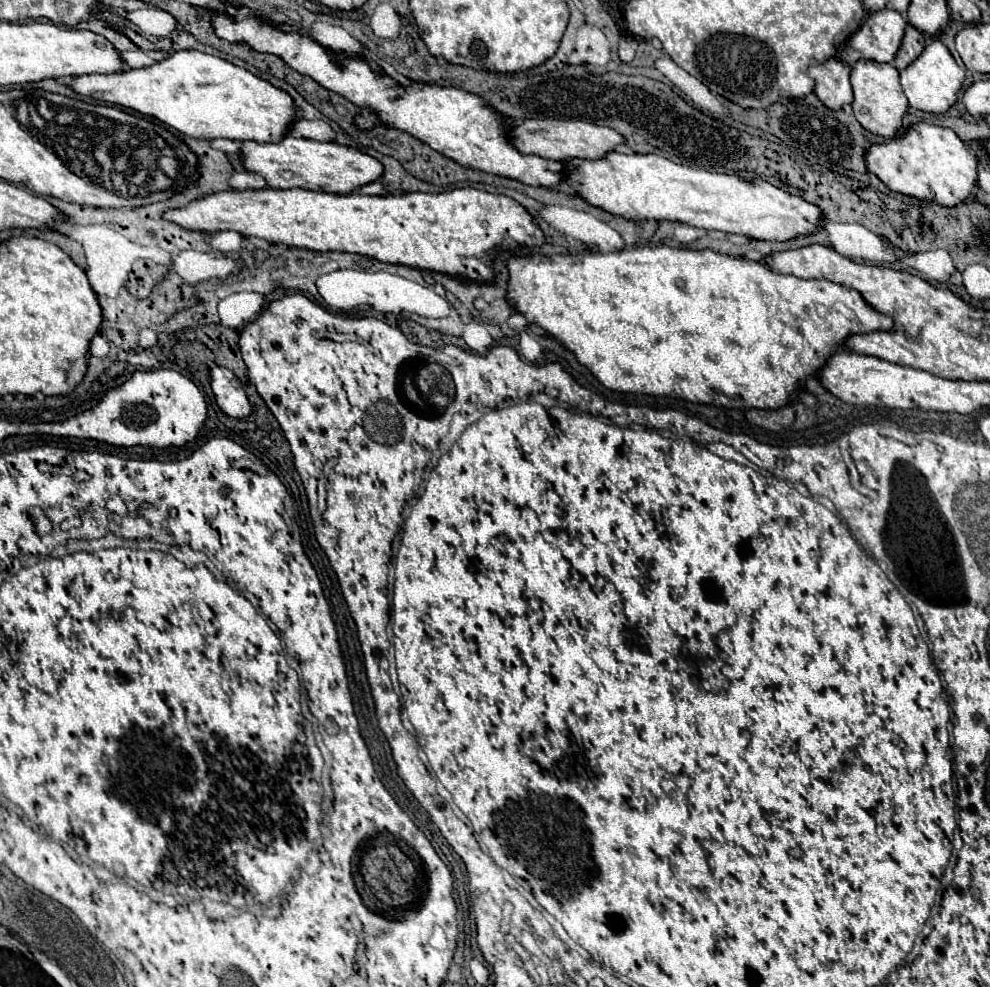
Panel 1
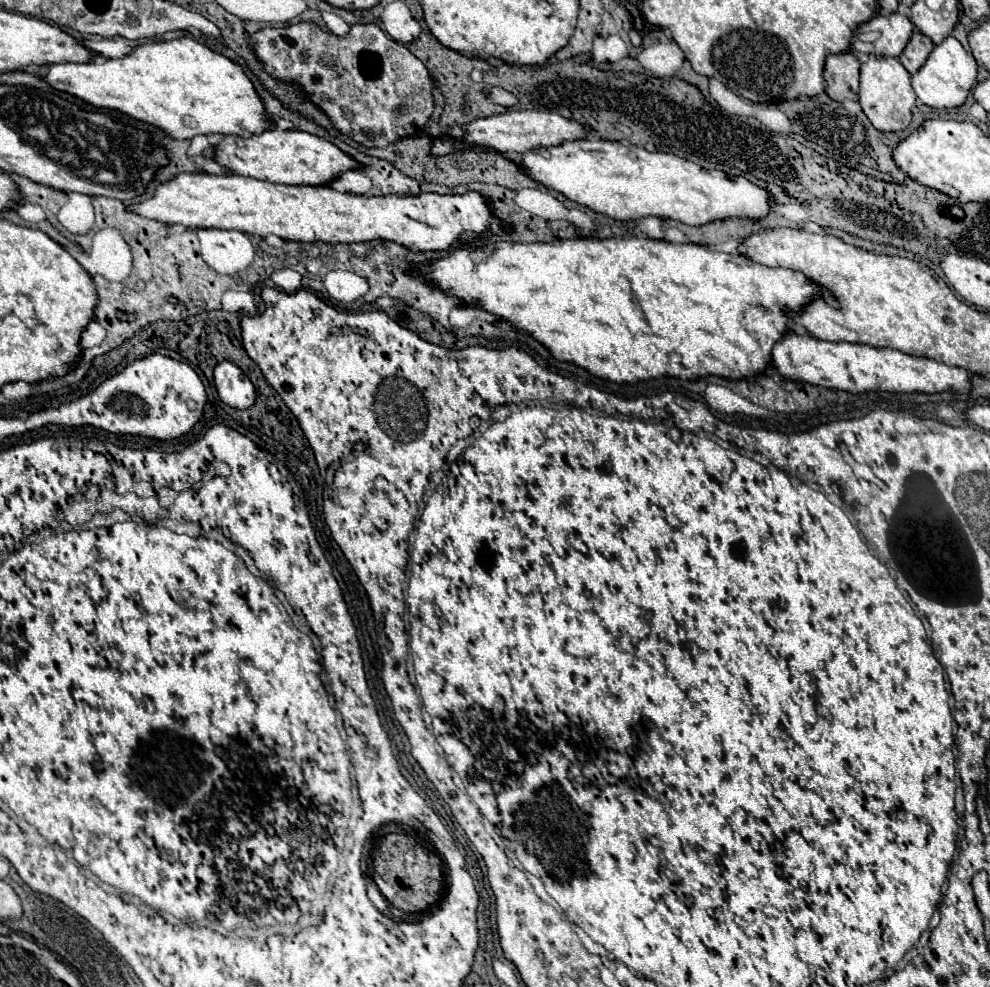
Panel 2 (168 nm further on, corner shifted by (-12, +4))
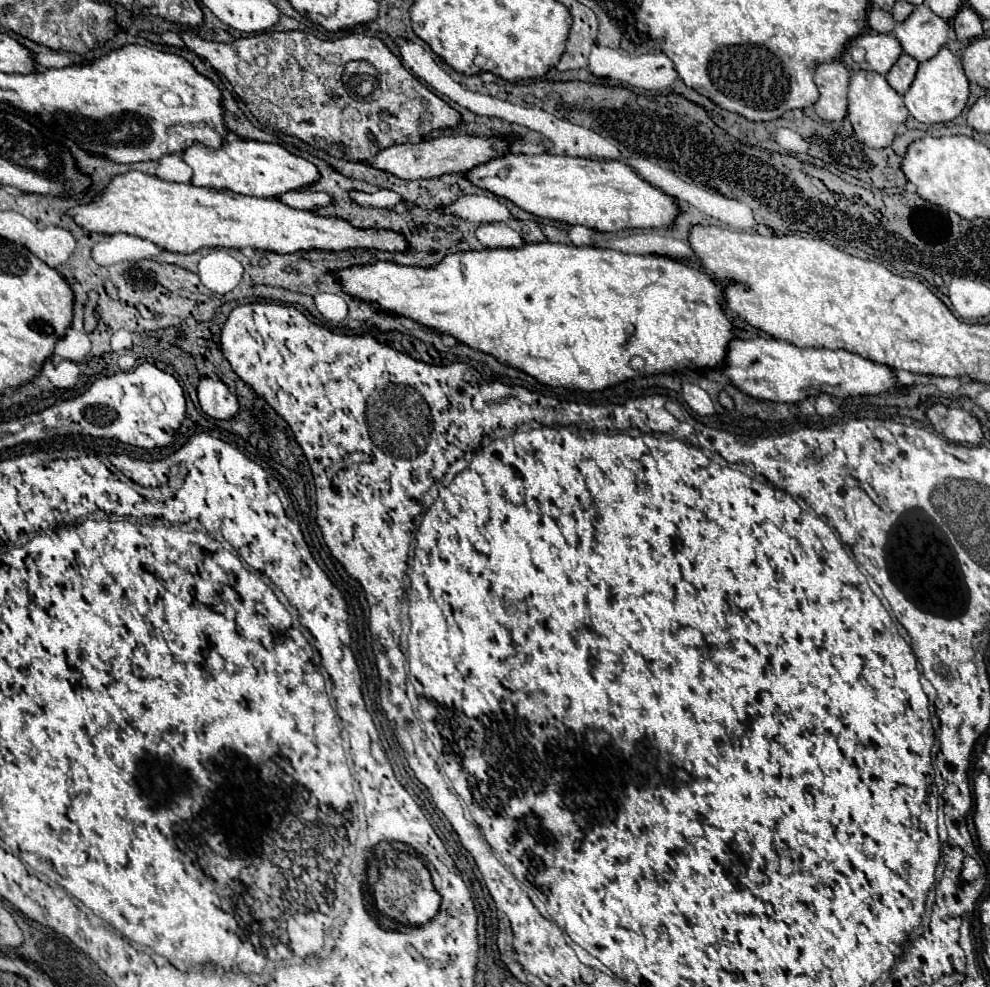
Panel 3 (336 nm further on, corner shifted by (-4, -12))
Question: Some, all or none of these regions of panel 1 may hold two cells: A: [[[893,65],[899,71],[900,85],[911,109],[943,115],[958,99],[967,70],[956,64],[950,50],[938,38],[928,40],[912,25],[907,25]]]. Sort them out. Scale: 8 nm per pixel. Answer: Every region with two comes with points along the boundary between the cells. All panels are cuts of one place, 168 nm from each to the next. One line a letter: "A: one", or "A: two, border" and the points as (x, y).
A: two, border (926, 41), (921, 52), (899, 71)

